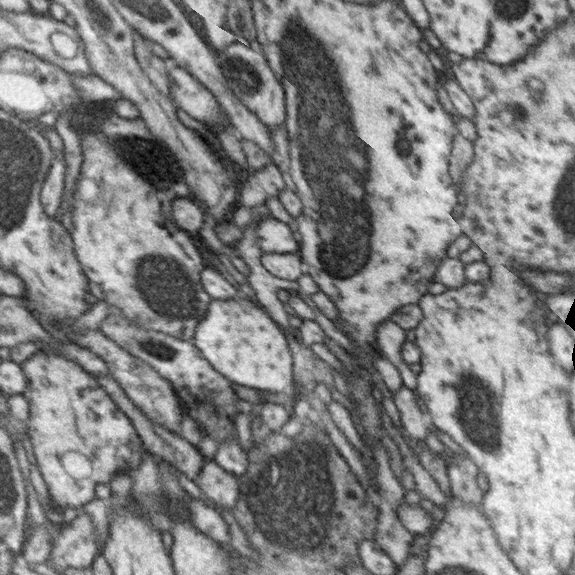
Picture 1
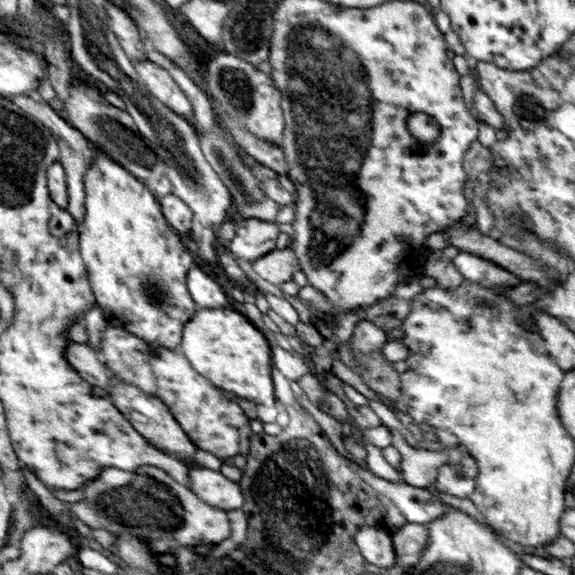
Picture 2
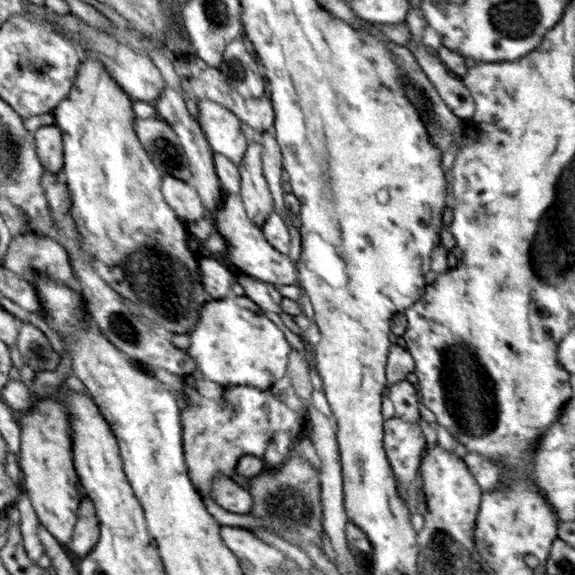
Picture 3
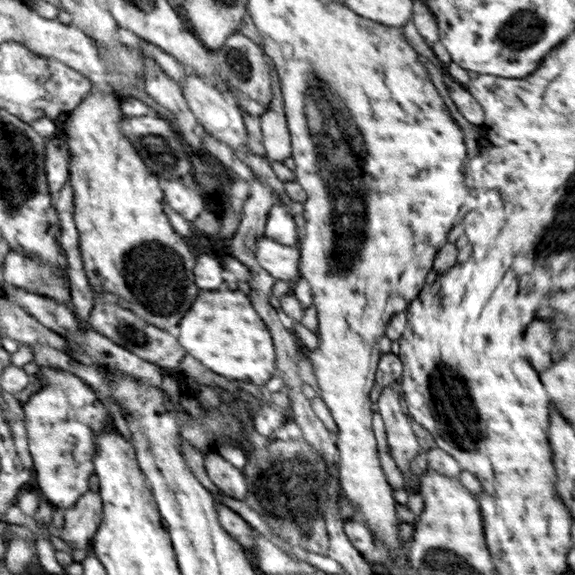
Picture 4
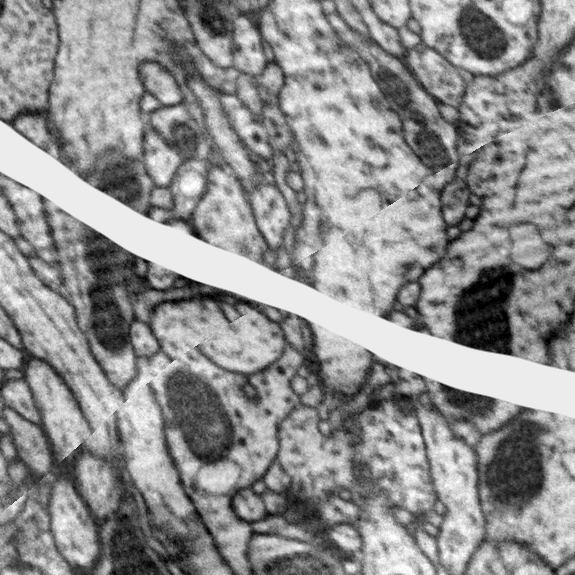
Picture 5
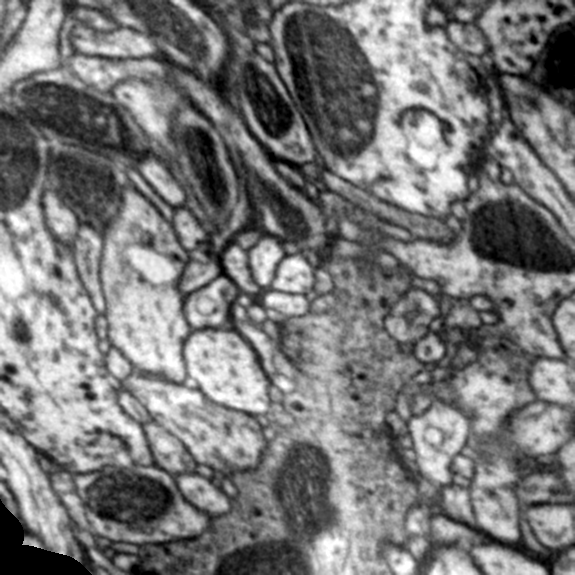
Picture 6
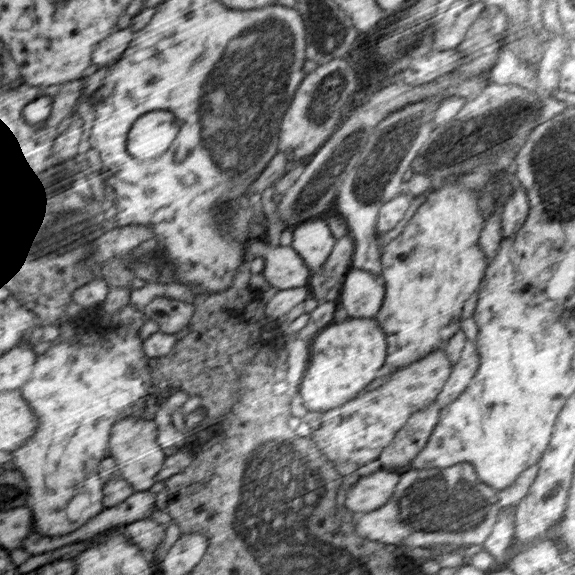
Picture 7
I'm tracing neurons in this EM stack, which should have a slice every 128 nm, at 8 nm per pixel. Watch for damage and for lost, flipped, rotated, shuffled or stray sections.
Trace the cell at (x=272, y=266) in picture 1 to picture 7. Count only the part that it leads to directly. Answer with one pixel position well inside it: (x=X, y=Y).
(x=284, y=269)

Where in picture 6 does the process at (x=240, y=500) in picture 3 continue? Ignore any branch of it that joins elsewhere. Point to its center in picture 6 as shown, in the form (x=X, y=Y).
(x=197, y=490)

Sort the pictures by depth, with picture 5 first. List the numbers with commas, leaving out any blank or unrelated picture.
5, 3, 4, 1, 2, 7, 6

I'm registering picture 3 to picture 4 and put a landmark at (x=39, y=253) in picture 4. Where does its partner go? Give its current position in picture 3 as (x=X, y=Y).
(x=38, y=249)

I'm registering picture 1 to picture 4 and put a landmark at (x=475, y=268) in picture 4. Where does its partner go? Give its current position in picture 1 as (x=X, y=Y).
(x=486, y=276)

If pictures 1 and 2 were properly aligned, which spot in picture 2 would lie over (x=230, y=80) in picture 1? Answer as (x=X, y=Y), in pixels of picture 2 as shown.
(x=218, y=86)

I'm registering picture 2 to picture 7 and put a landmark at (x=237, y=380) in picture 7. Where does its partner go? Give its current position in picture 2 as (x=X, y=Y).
(x=326, y=384)

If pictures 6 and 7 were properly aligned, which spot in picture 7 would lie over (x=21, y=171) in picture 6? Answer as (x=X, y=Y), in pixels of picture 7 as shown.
(x=549, y=191)

